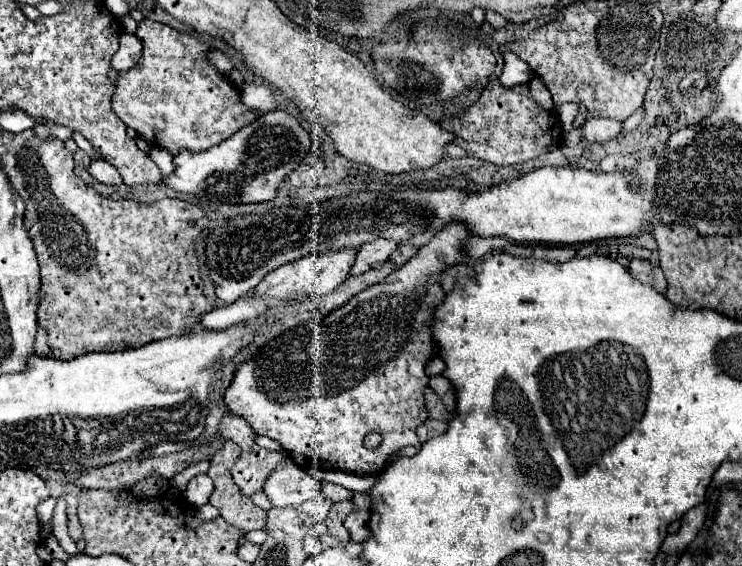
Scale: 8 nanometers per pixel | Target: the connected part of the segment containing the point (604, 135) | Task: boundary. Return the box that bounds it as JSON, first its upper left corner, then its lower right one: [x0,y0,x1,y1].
[583,120,621,142]

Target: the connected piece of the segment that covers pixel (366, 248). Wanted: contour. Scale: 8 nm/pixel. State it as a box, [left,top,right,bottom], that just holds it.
[351,238,399,274]

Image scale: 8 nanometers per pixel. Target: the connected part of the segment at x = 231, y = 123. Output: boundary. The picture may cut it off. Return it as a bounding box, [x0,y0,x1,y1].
[113,20,259,156]

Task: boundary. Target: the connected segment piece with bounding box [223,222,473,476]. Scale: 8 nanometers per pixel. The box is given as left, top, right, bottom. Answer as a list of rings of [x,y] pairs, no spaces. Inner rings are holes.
[[[453,222],[453,224],[447,224],[441,232],[437,232],[433,236],[433,240],[429,244],[425,244],[423,248],[419,248],[419,252],[407,262],[403,264],[401,268],[397,268],[393,274],[389,274],[383,282],[379,284],[373,284],[371,288],[359,292],[355,298],[351,298],[351,302],[347,302],[345,306],[341,306],[339,310],[331,312],[323,322],[311,322],[311,324],[303,324],[303,326],[297,326],[297,328],[291,328],[287,330],[285,334],[281,334],[279,338],[271,340],[269,344],[265,344],[261,350],[257,350],[255,358],[241,364],[239,370],[235,372],[235,378],[231,382],[231,386],[227,388],[223,400],[227,404],[227,408],[231,410],[233,416],[239,416],[239,418],[245,418],[247,424],[257,432],[257,434],[263,434],[263,436],[269,436],[273,440],[277,440],[281,444],[281,448],[289,454],[289,458],[301,466],[303,470],[343,470],[343,472],[349,472],[349,474],[357,474],[357,476],[375,476],[375,474],[381,474],[381,470],[385,470],[389,466],[389,458],[399,452],[401,448],[405,446],[421,446],[419,438],[415,436],[415,430],[419,424],[423,424],[429,414],[427,414],[427,406],[425,406],[425,396],[423,396],[423,390],[429,386],[429,376],[425,374],[425,366],[427,362],[437,356],[437,344],[435,344],[435,338],[433,338],[433,312],[439,304],[443,304],[445,300],[445,292],[441,288],[441,272],[449,266],[455,266],[455,264],[473,264],[473,260],[469,260],[467,256],[467,250],[465,250],[465,244],[467,240],[471,238],[471,230],[465,222]],[[371,432],[377,432],[381,434],[381,444],[377,450],[369,450],[365,448],[365,436],[371,434]]]

